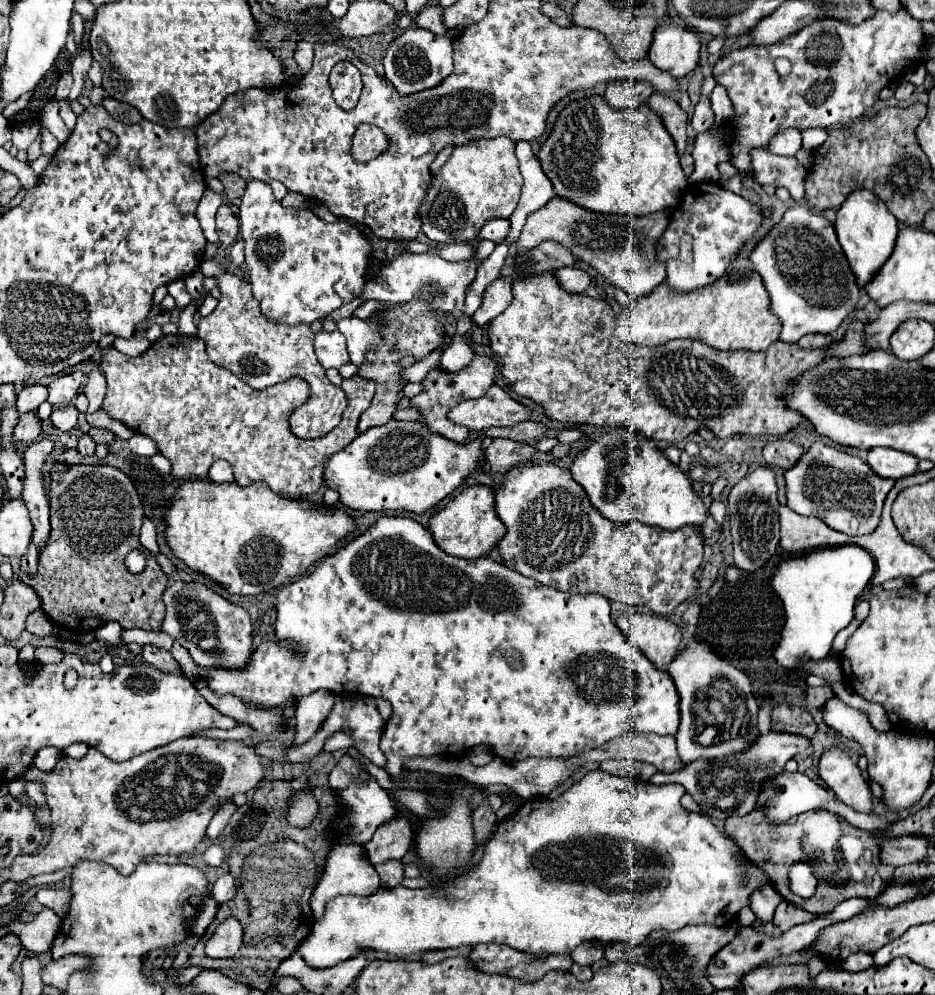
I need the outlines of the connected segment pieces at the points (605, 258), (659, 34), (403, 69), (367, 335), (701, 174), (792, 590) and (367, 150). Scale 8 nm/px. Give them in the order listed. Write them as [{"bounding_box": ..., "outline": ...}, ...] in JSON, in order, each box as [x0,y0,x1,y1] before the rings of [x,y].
[{"bounding_box":[518,196,670,298],"outline":[[[554,196],[544,208],[532,212],[528,216],[518,248],[534,248],[544,240],[554,240],[566,246],[580,262],[594,268],[598,274],[602,274],[606,280],[612,280],[616,287],[626,290],[634,298],[642,298],[648,292],[652,292],[662,280],[664,280],[664,266],[656,264],[654,260],[654,246],[662,232],[668,226],[670,212],[654,212],[650,216],[602,216],[592,210],[580,208],[578,204],[572,204],[570,200],[564,200],[560,196]]]},{"bounding_box":[648,24,700,78],"outline":[[[660,24],[654,32],[648,58],[660,70],[666,70],[676,78],[684,78],[698,66],[700,40],[686,24]]]},{"bounding_box":[384,28,454,94],"outline":[[[408,28],[394,42],[390,42],[384,56],[384,70],[384,76],[400,94],[414,94],[426,88],[434,88],[454,70],[452,40],[424,40],[424,36],[420,36],[420,28]]]},{"bounding_box":[338,314,388,364],"outline":[[[384,314],[366,320],[342,318],[338,322],[338,330],[346,336],[352,364],[364,364],[366,352],[384,342],[384,328],[388,328],[388,318]]]},{"bounding_box":[688,132,730,182],"outline":[[[702,132],[694,140],[694,172],[688,178],[690,182],[716,182],[718,180],[718,164],[730,160],[730,152],[722,146],[712,134]]]},{"bounding_box":[772,544,872,668],"outline":[[[852,544],[784,560],[772,578],[772,588],[786,610],[786,624],[780,634],[780,644],[774,650],[778,664],[782,668],[794,668],[798,660],[820,660],[830,656],[834,636],[854,620],[856,598],[866,588],[872,574],[872,556]]]},{"bounding_box":[350,124,388,162],"outline":[[[360,124],[352,138],[350,156],[356,162],[368,162],[368,160],[376,158],[378,154],[382,154],[386,150],[386,146],[388,146],[388,140],[382,130],[378,130],[376,126],[370,126],[370,124]]]}]

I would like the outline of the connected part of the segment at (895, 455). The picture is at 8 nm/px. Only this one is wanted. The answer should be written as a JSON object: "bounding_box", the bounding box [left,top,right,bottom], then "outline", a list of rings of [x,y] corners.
{"bounding_box":[868,448,918,478],"outline":[[[872,448],[868,452],[868,464],[878,476],[884,478],[904,478],[910,476],[918,470],[918,460],[916,456],[908,456],[908,452],[896,452],[894,448]]]}

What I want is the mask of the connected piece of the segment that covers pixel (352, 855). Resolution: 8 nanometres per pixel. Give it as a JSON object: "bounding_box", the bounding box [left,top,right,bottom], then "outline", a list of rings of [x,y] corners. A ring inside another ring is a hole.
{"bounding_box":[310,844,380,922],"outline":[[[338,844],[338,846],[332,846],[332,850],[328,854],[328,860],[326,860],[326,866],[324,866],[324,874],[322,874],[314,894],[310,898],[314,920],[316,922],[322,920],[326,904],[336,896],[372,896],[378,888],[380,888],[378,872],[370,864],[362,844]]]}

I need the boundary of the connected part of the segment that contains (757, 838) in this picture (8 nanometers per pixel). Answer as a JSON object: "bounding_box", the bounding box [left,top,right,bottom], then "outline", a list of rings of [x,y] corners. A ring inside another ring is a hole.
{"bounding_box":[724,810,894,914],"outline":[[[752,810],[748,816],[730,816],[726,818],[724,832],[742,848],[746,858],[768,874],[776,892],[796,908],[826,914],[836,904],[848,898],[876,898],[884,892],[886,886],[894,884],[894,870],[890,864],[880,860],[880,842],[874,834],[852,828],[842,816],[828,810],[812,810],[800,816],[794,816],[780,824],[778,828],[768,828],[764,814]],[[792,860],[818,862],[818,890],[812,898],[800,898],[788,888],[788,868]]]}

